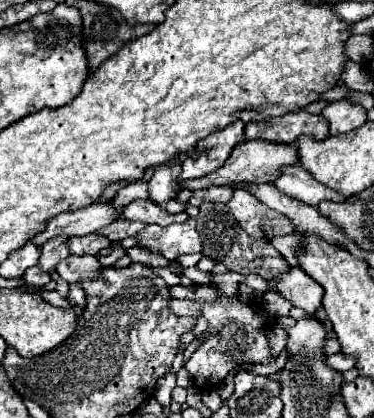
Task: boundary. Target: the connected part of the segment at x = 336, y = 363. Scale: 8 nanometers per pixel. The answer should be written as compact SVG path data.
M336 353L336 355L328 355L326 359L326 365L328 367L332 367L334 371L348 371L348 369L352 369L354 367L354 359L346 359L344 355L340 355L340 353Z

